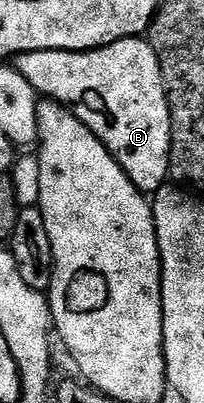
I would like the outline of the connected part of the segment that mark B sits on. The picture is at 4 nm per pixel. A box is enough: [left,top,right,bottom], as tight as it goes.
[16,37,173,196]

